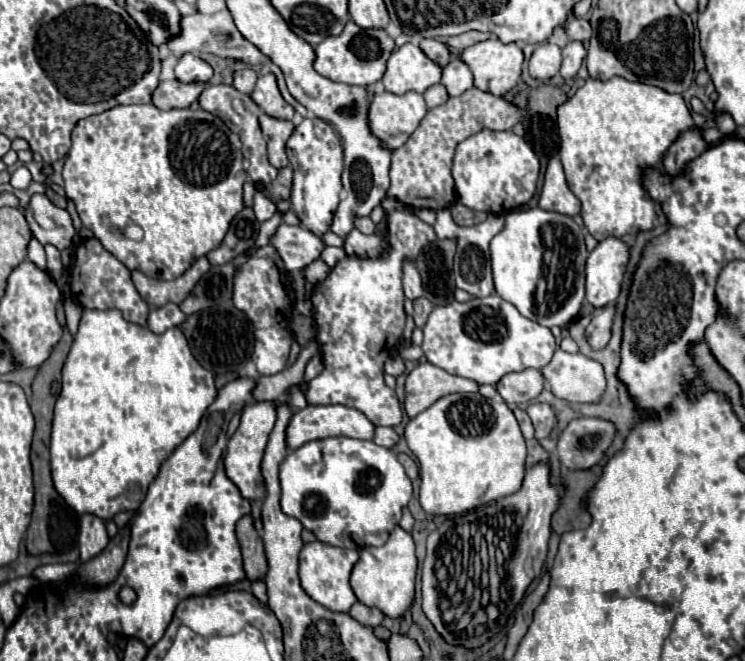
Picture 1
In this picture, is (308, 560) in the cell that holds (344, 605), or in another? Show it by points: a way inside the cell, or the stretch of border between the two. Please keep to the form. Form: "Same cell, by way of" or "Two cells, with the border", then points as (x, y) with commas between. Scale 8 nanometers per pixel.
Same cell, by way of (330, 603), (317, 591)

